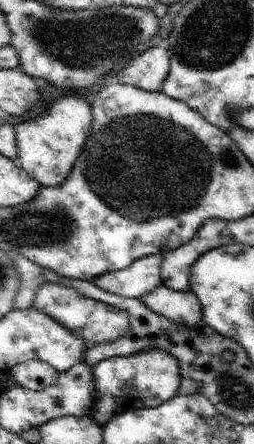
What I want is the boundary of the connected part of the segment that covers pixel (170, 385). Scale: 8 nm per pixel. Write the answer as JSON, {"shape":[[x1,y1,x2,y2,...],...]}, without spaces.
{"shape":[[149,347,130,356,114,356,103,359,93,367,96,405,93,419,104,426,113,417,131,410,156,407,178,395,181,382,180,362,170,353,157,347]]}

